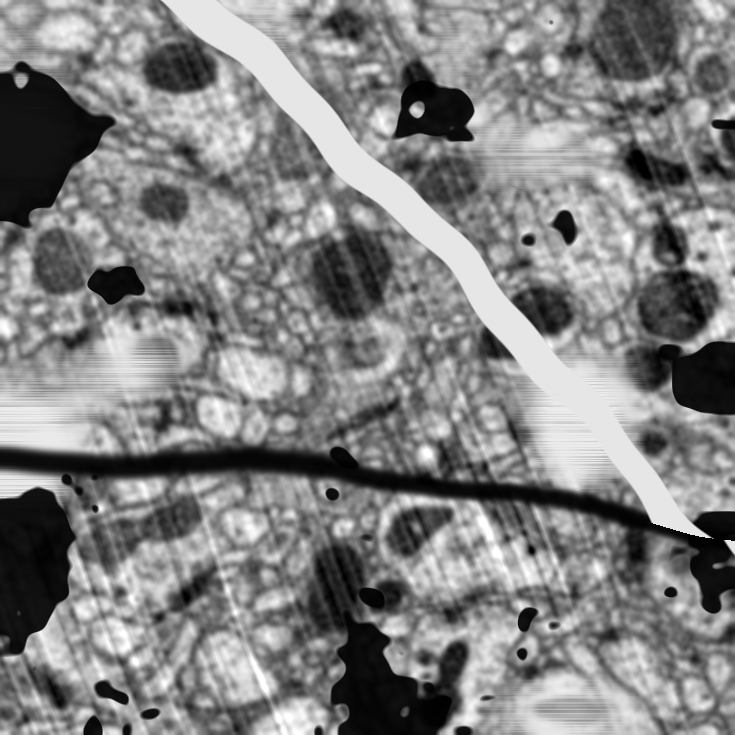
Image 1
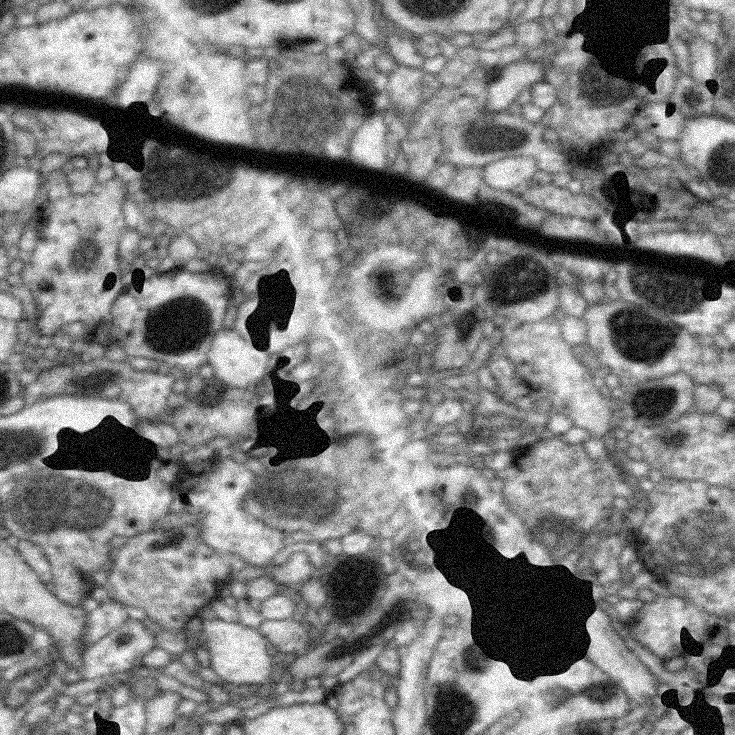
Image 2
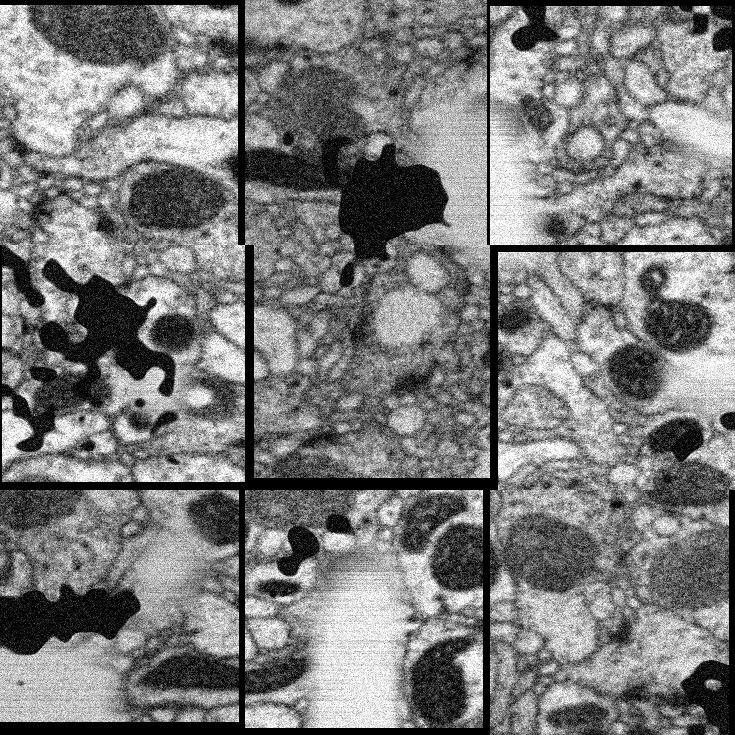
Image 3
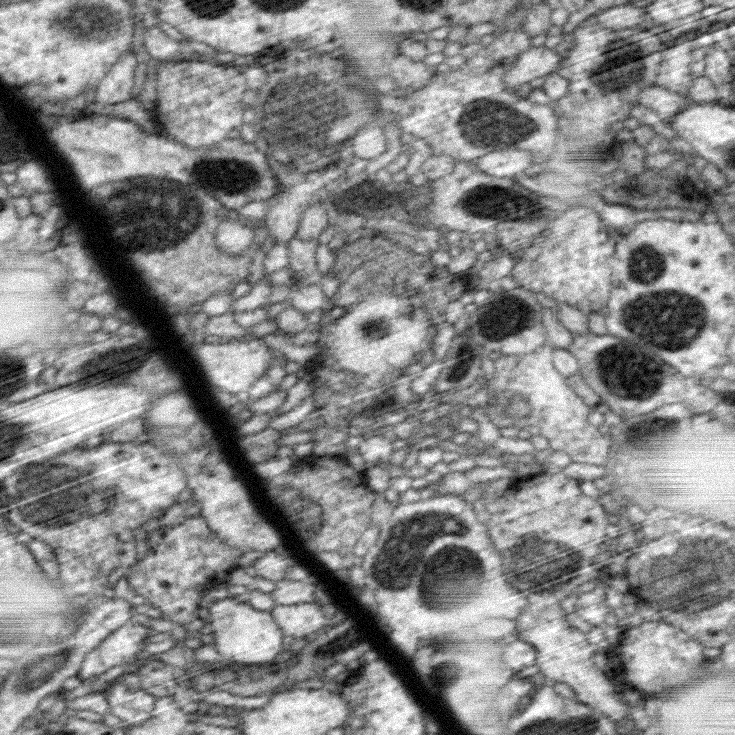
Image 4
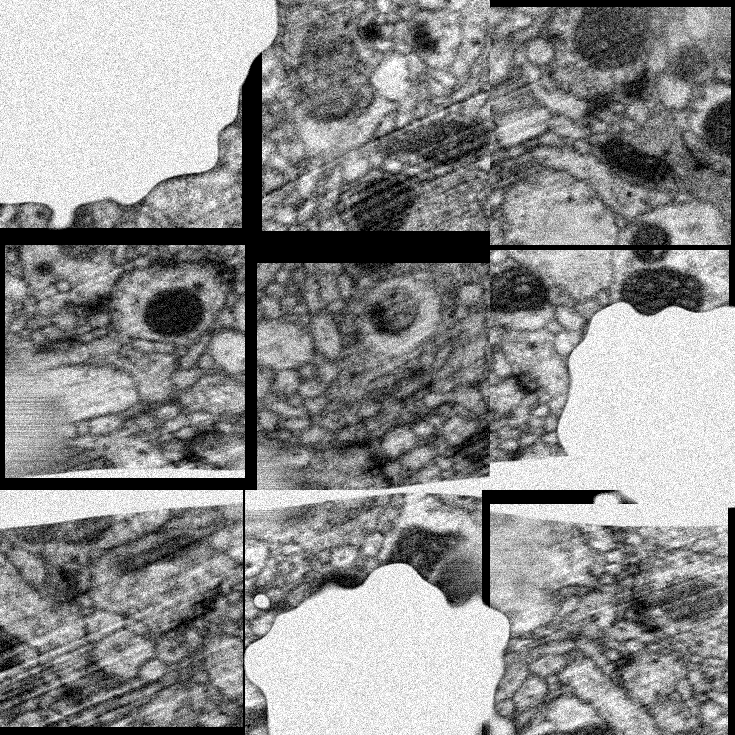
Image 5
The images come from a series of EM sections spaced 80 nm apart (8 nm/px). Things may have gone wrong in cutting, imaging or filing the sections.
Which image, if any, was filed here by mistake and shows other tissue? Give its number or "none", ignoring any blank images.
none

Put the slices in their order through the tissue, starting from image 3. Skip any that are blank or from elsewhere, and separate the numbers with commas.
3, 4, 2, 5, 1

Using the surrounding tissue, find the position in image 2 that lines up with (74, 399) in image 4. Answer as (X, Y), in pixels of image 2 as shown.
(55, 417)

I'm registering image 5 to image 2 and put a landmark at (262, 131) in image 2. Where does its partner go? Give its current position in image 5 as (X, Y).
(289, 69)

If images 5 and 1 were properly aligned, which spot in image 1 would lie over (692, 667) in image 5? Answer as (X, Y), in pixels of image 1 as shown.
(682, 648)

